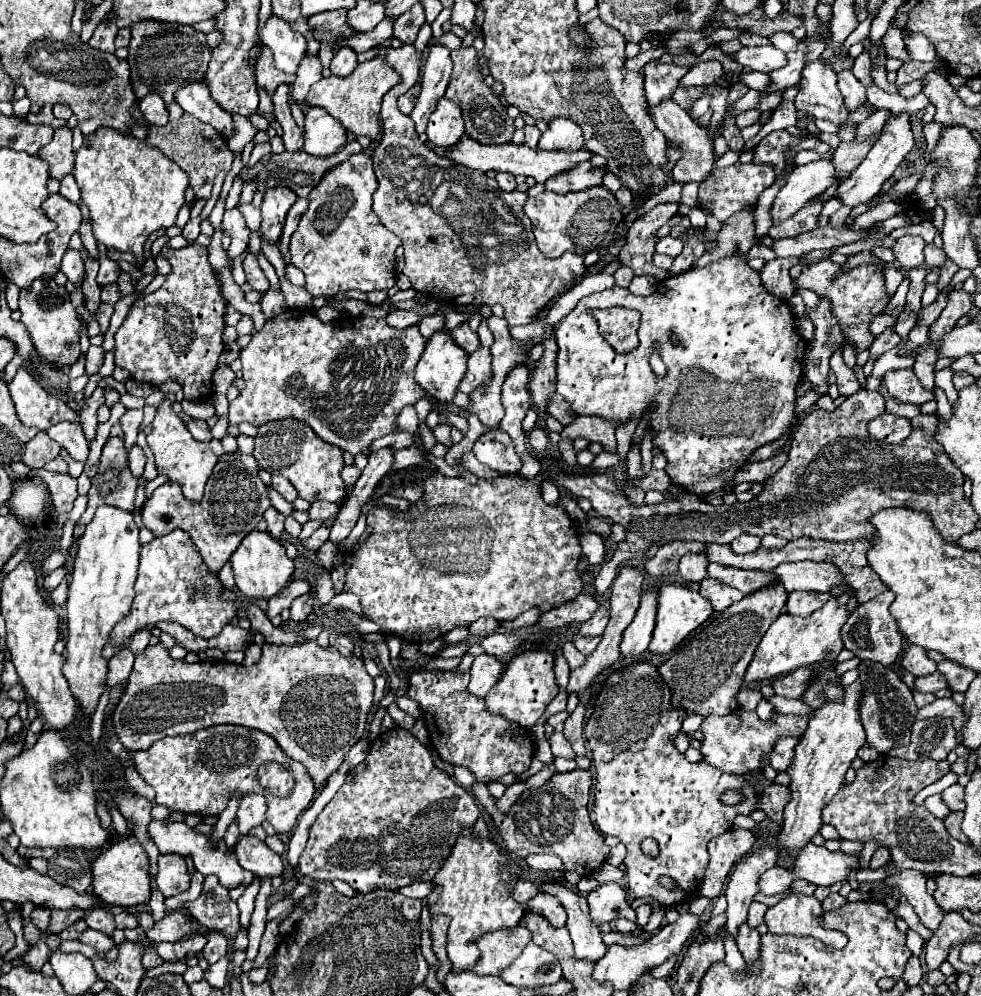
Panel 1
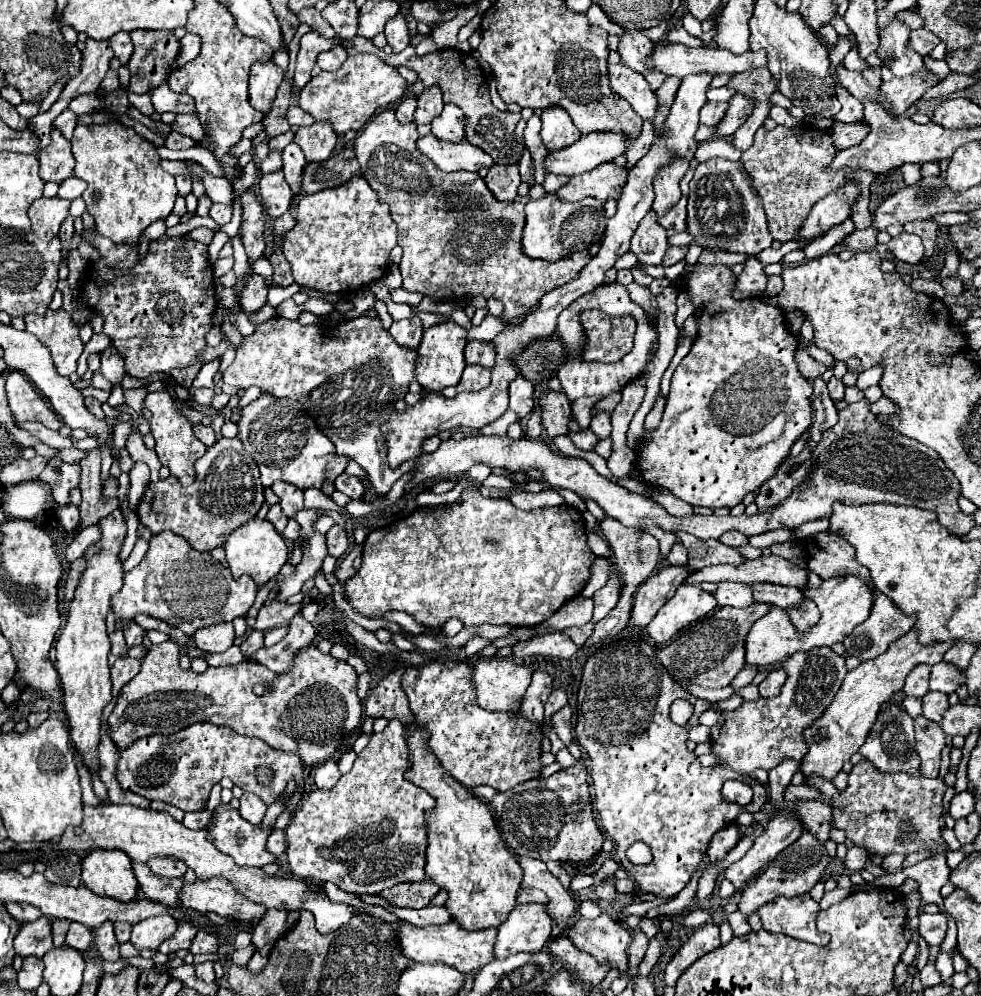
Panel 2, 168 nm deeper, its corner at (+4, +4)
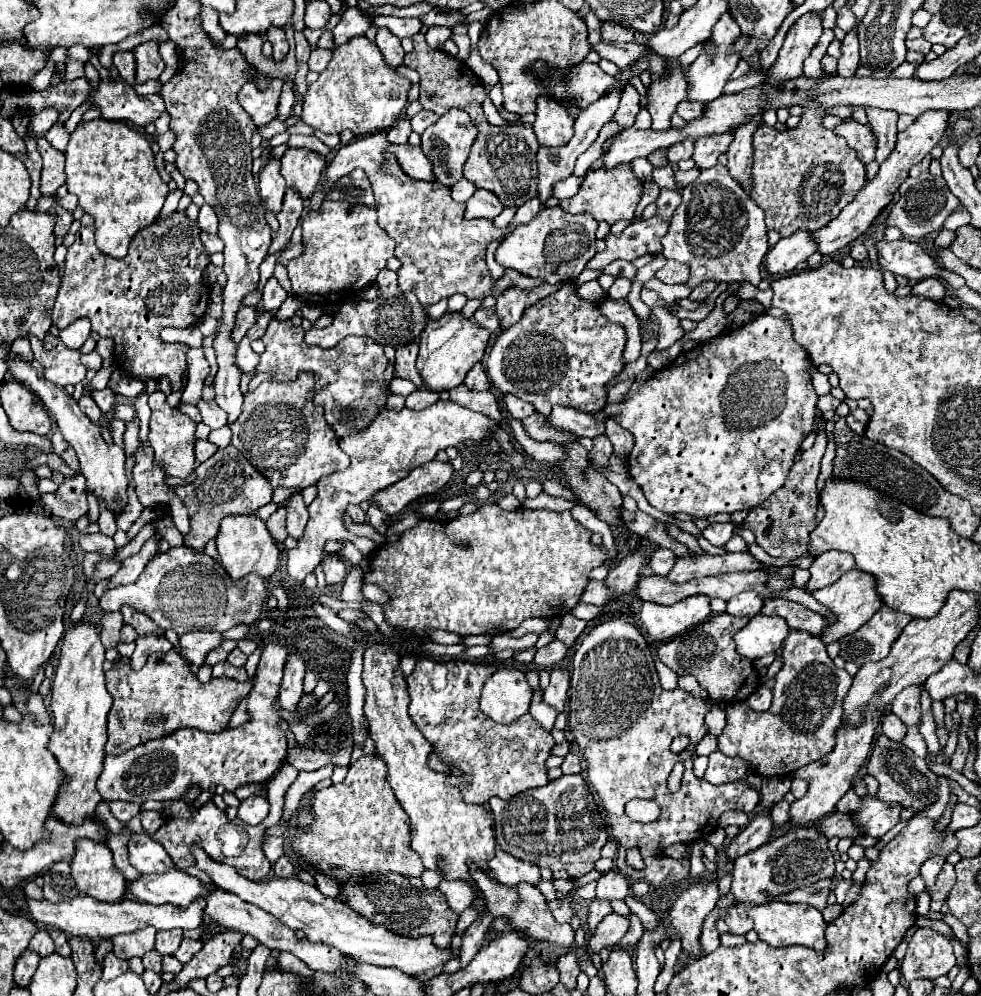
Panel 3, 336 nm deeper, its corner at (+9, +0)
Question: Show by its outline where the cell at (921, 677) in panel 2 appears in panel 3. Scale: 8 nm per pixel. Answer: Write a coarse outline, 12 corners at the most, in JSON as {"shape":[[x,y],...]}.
{"shape":[[920,686],[904,688],[892,712],[908,726],[920,726]]}

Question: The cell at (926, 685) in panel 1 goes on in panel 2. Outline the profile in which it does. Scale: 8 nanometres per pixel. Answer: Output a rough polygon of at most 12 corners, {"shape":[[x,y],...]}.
{"shape":[[953,664],[931,668],[929,690],[951,694],[965,674]]}

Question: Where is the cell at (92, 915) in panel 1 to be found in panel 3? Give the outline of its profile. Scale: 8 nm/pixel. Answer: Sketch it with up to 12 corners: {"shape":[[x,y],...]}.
{"shape":[[112,952],[104,958],[102,980],[114,980],[128,972],[128,962]]}

